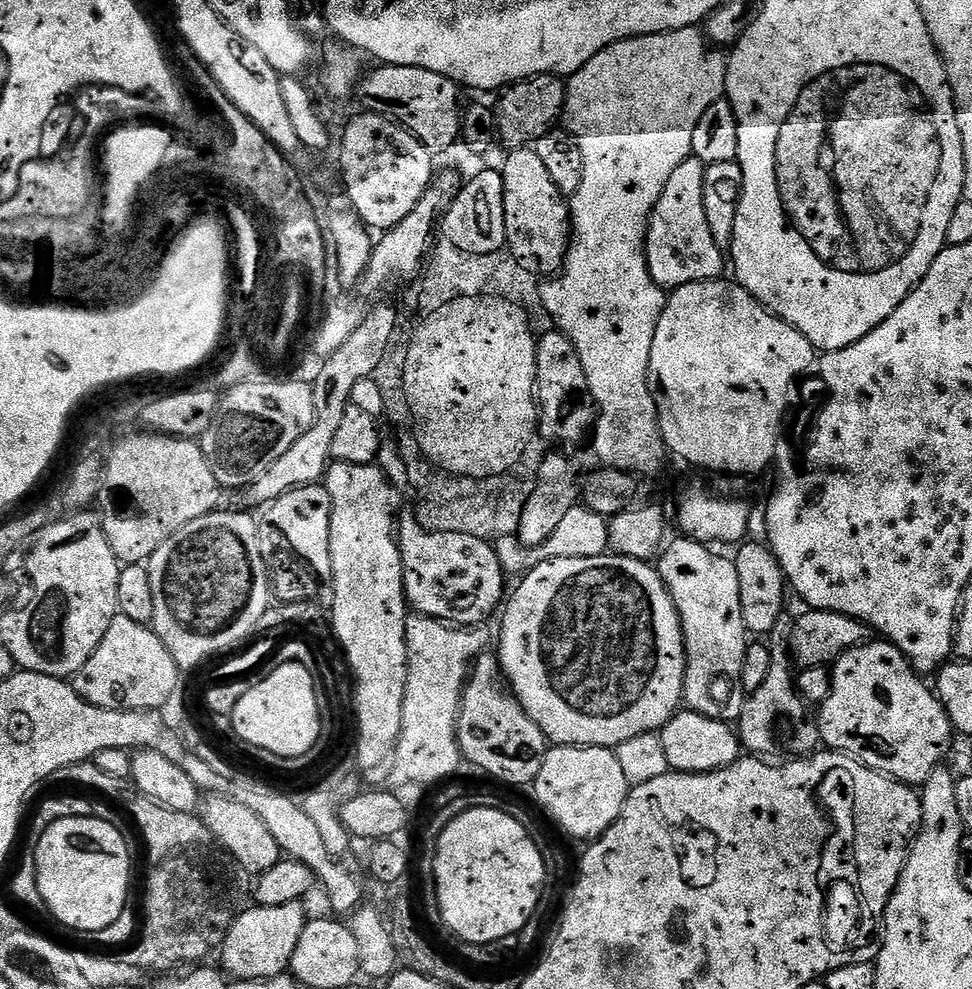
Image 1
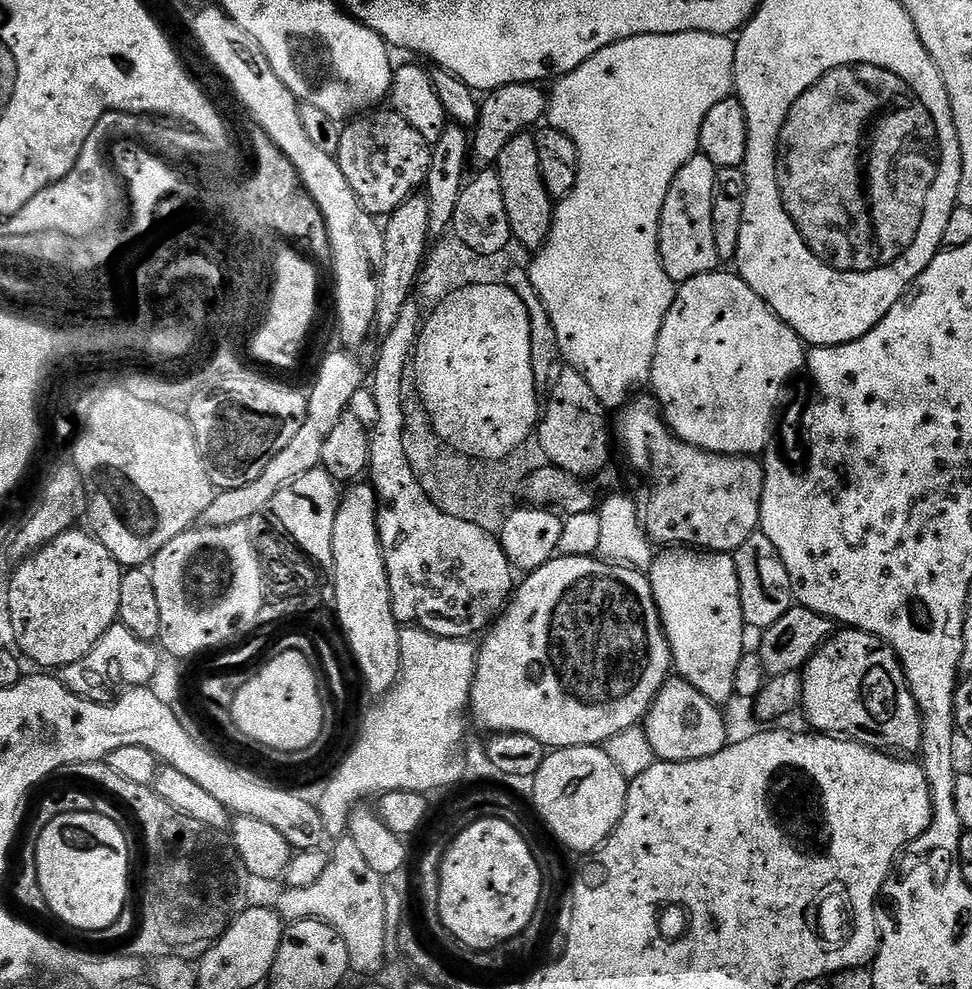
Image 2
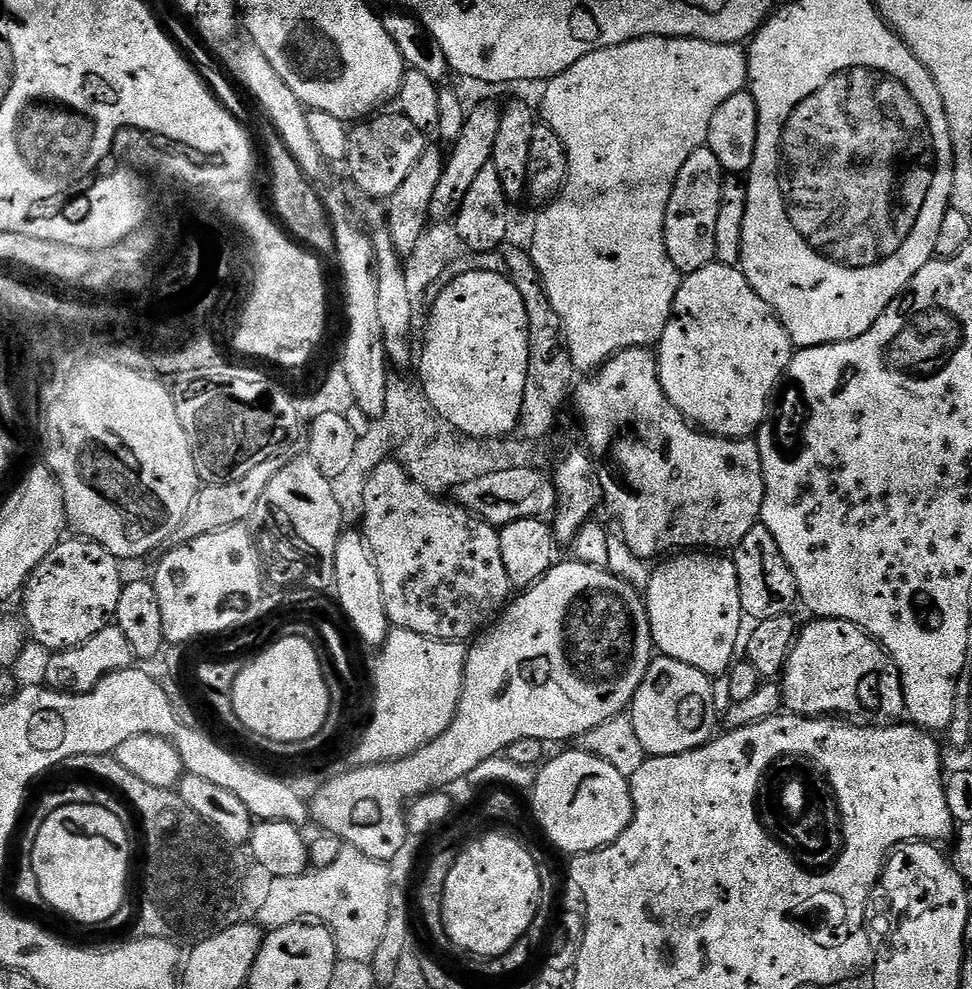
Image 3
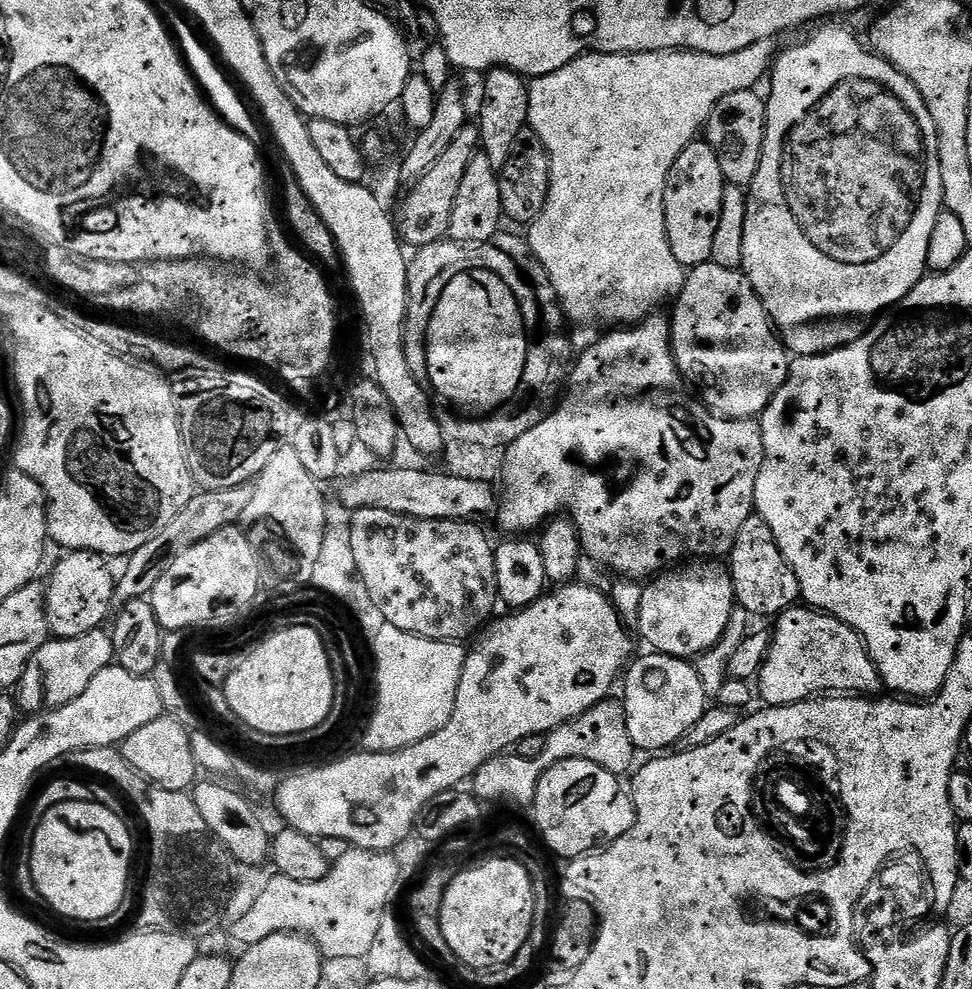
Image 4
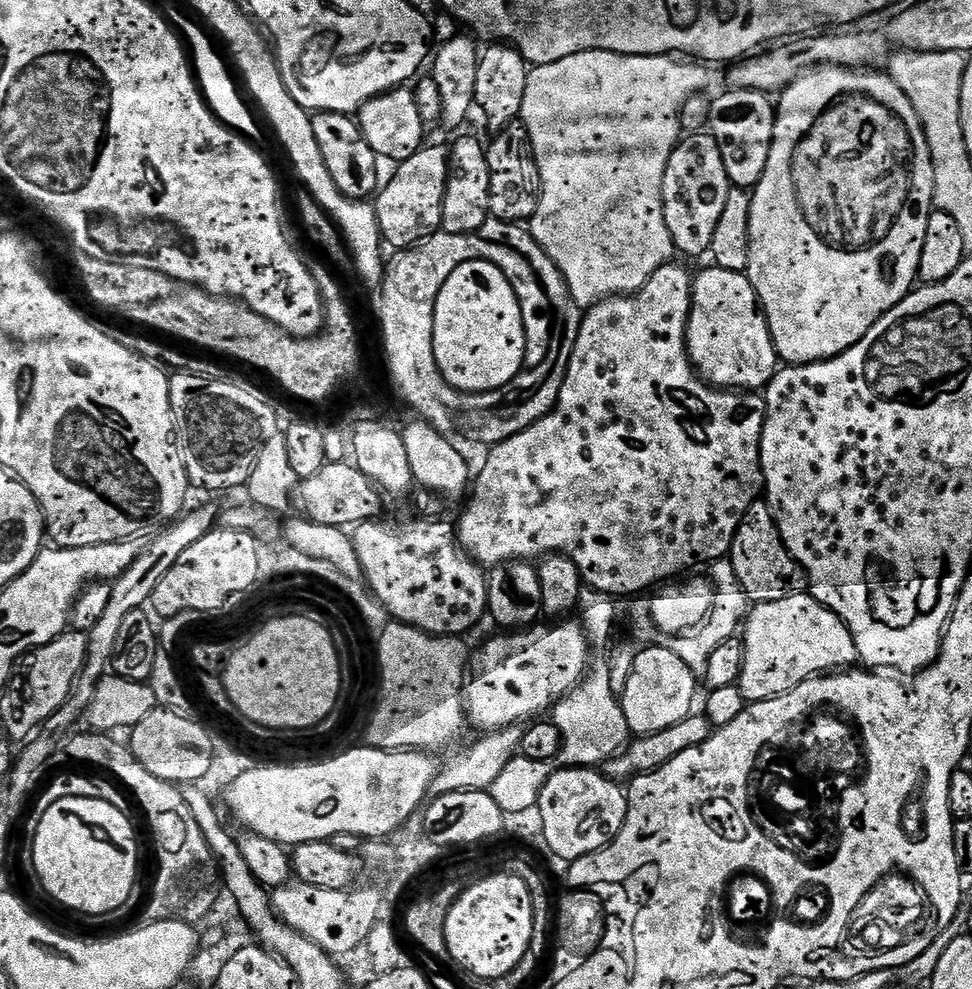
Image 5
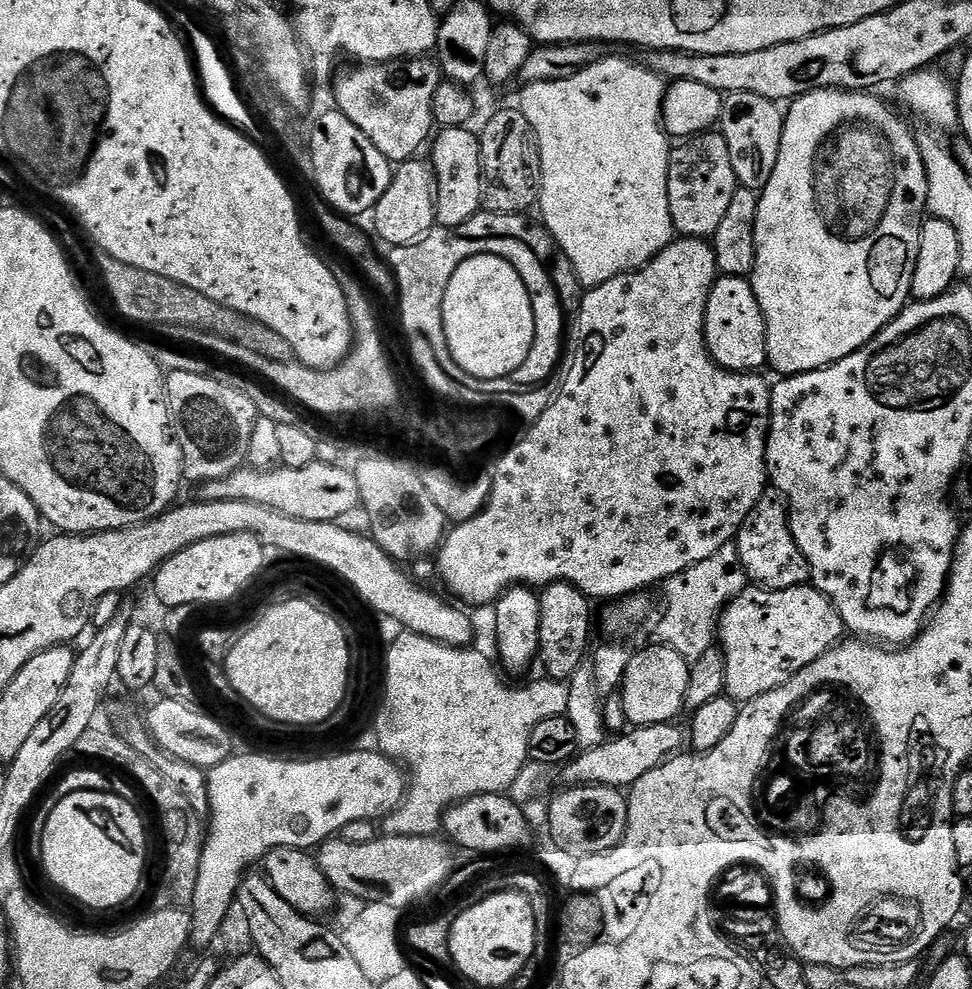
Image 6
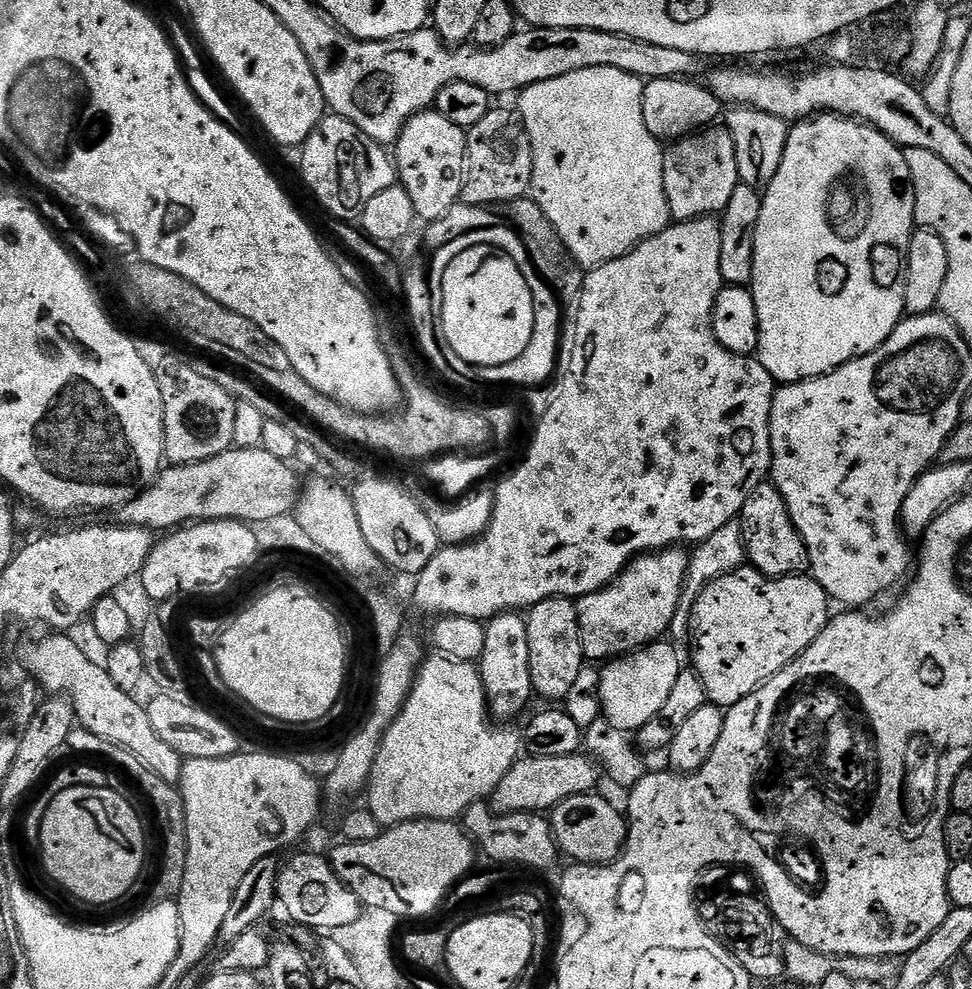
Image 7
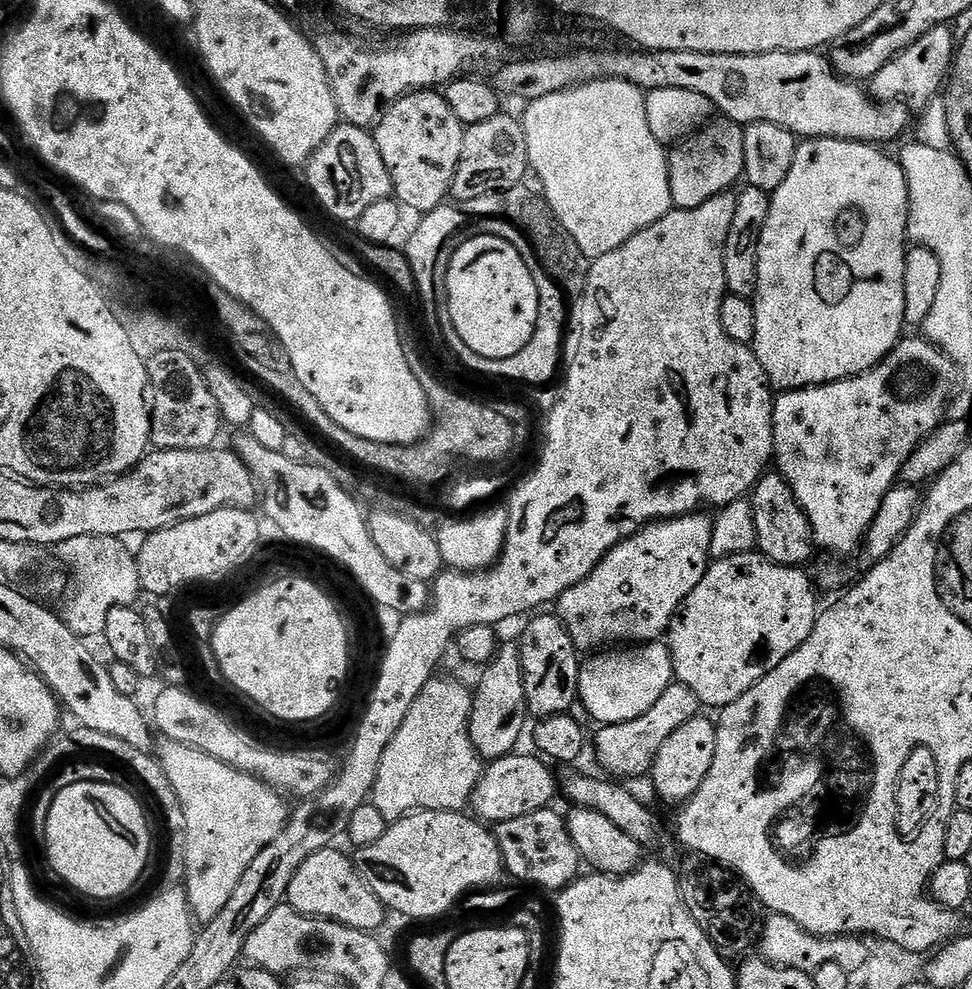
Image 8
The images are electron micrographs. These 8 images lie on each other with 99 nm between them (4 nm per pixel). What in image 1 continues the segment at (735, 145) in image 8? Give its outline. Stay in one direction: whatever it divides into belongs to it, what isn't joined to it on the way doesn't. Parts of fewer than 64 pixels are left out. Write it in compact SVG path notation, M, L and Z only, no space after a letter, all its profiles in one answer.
M689 156L666 182L662 198L658 198L652 218L648 222L648 264L656 285L665 290L675 290L703 280L719 280L725 275L725 253L714 242L710 226L706 223L704 183L706 166L697 156Z

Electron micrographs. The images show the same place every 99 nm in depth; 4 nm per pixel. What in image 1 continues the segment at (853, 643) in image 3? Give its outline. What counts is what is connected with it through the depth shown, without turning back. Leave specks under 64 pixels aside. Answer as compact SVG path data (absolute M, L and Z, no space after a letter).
M865 642L859 644L856 648L851 648L843 652L839 658L831 665L832 673L832 689L830 694L824 700L824 703L818 708L818 723L820 726L820 739L825 749L833 752L842 752L845 756L853 756L855 760L861 760L868 768L874 769L876 772L882 772L885 776L891 776L893 780L898 780L902 784L909 786L923 785L926 778L930 778L930 774L935 768L941 767L945 763L944 755L948 752L948 747L952 744L952 736L954 737L954 729L950 718L946 714L946 710L940 704L940 698L936 695L931 687L928 688L923 684L921 673L917 672L908 659L899 652L893 644L887 642L879 642L880 644L872 644L873 642Z

